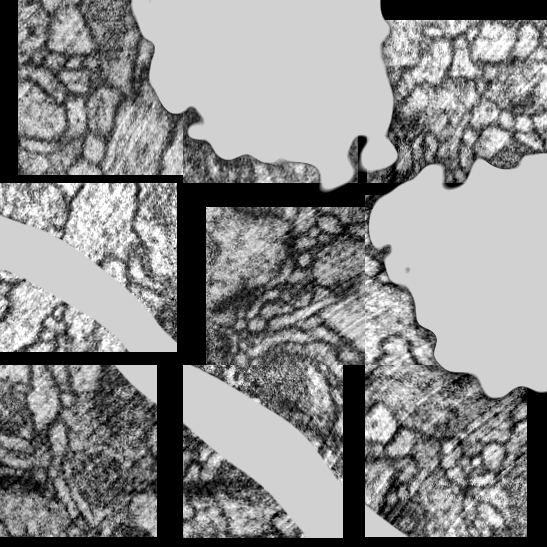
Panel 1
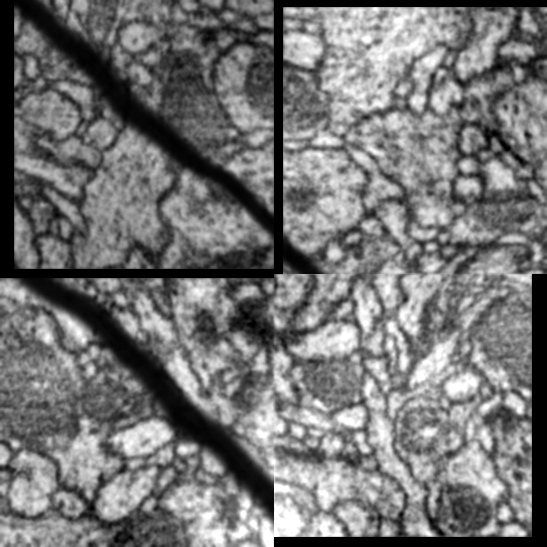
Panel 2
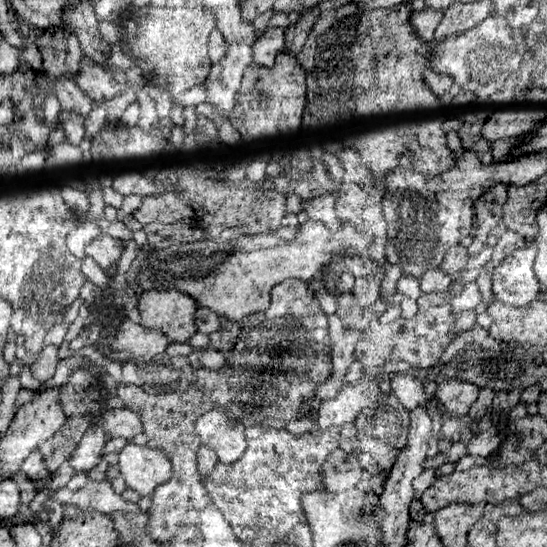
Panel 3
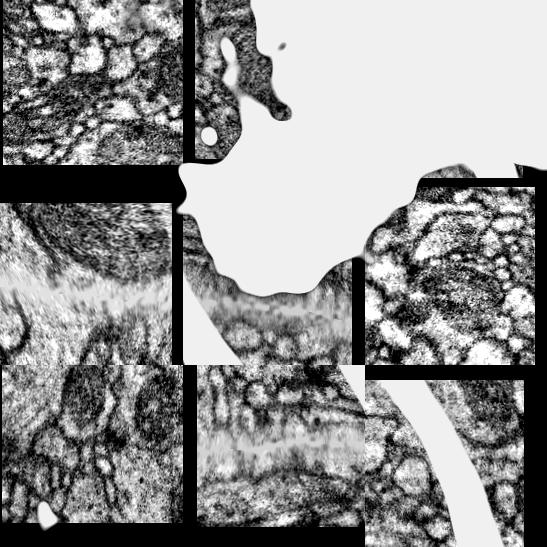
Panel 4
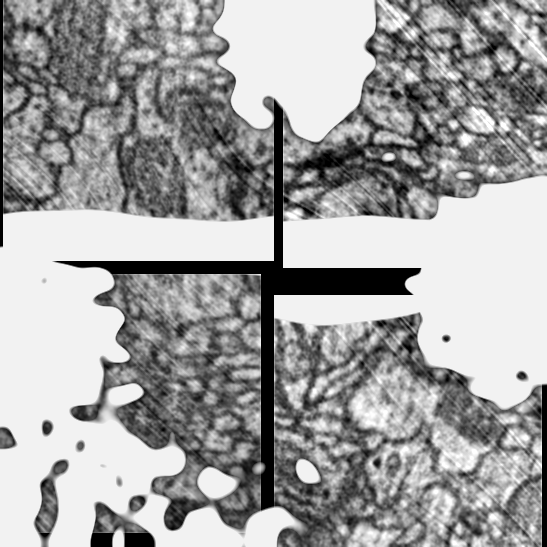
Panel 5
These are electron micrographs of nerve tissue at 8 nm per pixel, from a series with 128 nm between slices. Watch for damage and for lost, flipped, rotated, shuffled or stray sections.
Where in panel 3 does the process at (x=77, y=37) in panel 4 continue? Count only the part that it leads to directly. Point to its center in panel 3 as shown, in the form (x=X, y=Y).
(x=94, y=79)

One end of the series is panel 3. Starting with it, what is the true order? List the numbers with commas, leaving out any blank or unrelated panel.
3, 2, 1, 5, 4

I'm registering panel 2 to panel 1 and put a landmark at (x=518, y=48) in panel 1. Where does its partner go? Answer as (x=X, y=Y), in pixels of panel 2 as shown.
(x=499, y=80)

